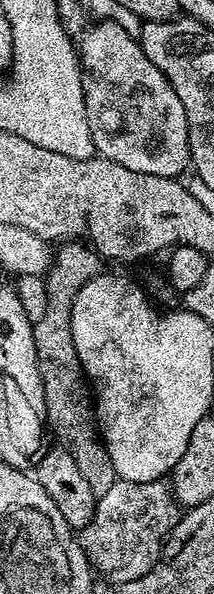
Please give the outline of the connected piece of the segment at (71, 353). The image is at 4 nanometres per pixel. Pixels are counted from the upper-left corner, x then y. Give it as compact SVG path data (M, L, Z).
M75 241L70 244L68 251L58 252L57 261L52 262L47 270L47 296L49 309L45 309L45 317L37 321L31 329L33 345L37 357L37 369L41 373L41 385L45 393L45 413L47 427L55 434L54 442L63 447L73 457L81 477L85 477L89 489L93 489L96 497L104 493L117 481L113 461L109 461L107 447L99 433L93 392L83 373L83 366L77 357L77 345L73 345L73 303L78 291L96 275L100 274L100 256L96 255L90 246Z

